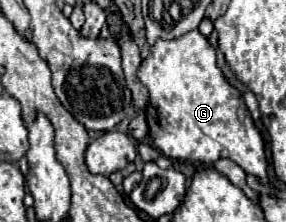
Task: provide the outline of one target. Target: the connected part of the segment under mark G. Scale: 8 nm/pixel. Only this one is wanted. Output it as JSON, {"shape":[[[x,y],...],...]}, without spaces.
{"shape":[[[199,30],[183,34],[175,40],[157,40],[155,46],[151,48],[151,56],[141,62],[137,76],[141,84],[149,90],[149,106],[147,106],[149,134],[153,138],[153,144],[167,158],[199,160],[207,164],[217,162],[221,158],[229,158],[235,164],[239,164],[247,174],[255,174],[263,184],[269,184],[269,178],[265,174],[267,160],[263,150],[263,138],[249,116],[243,96],[223,78],[223,72],[217,68],[215,50],[209,46],[207,38],[199,34]]]}

